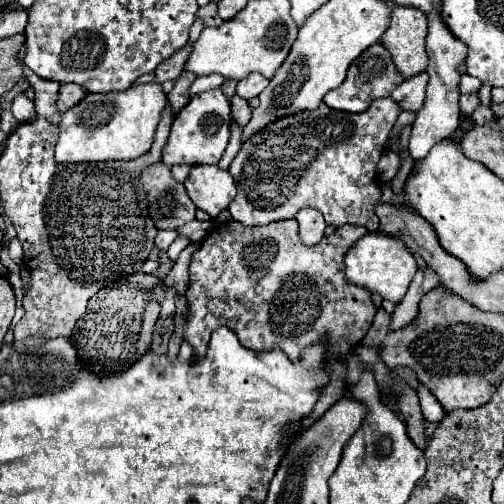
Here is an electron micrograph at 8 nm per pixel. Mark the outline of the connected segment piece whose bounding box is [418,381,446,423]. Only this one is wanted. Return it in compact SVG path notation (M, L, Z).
M418 381L418 397L420 397L420 407L422 407L422 415L428 422L438 423L446 415L442 405L436 397Z

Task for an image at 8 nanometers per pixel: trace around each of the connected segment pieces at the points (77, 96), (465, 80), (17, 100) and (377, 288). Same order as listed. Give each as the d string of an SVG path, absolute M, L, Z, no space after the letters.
M72 83L62 85L60 91L58 91L58 99L56 99L58 111L64 111L64 109L68 109L68 107L74 107L84 95L86 95L86 91L84 91L82 87L76 87L76 85L72 85Z
M462 75L460 79L460 89L464 95L470 95L470 93L478 93L482 87L482 83L476 79L476 77L470 77L470 75Z
M18 95L14 97L12 101L12 109L14 117L20 121L20 123L26 123L26 121L34 121L36 119L36 109L34 109L34 103L30 99L26 99L24 95Z
M378 231L368 233L360 243L354 243L344 259L344 275L348 283L364 287L370 293L378 293L382 299L388 299L392 303L400 303L400 299L406 295L416 271L416 259L408 253L404 243L398 237L380 235Z

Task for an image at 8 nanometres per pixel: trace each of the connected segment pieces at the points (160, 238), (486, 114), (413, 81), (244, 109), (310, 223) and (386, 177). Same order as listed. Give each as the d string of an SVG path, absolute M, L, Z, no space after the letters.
M158 231L156 239L154 239L154 245L156 245L160 251L166 251L176 237L178 237L176 231Z
M478 105L476 111L474 111L474 115L472 115L472 119L474 119L476 123L484 125L484 123L492 123L496 117L494 117L494 113L492 113L490 107L486 107L486 105Z
M420 73L414 75L410 79L406 79L404 83L400 83L394 93L392 99L408 111L420 111L422 103L424 103L424 95L426 95L426 85L428 85L428 73Z
M234 95L234 99L232 99L232 117L240 123L240 127L244 127L244 125L250 121L250 107L248 107L248 101L240 99L238 95Z
M302 209L302 211L296 215L296 221L298 221L298 225L300 225L298 237L300 237L302 245L314 247L316 243L322 241L324 229L326 229L326 221L324 221L324 217L320 215L320 211Z
M384 151L384 153L382 153L382 157L380 157L380 161L378 161L376 171L378 171L380 179L386 183L386 181L390 181L390 179L396 175L398 165L400 165L398 155L396 155L394 151Z

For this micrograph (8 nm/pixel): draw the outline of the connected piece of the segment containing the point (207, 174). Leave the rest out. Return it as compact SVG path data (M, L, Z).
M218 165L192 167L184 187L194 205L206 211L210 217L216 217L220 211L224 211L236 197L232 175Z

